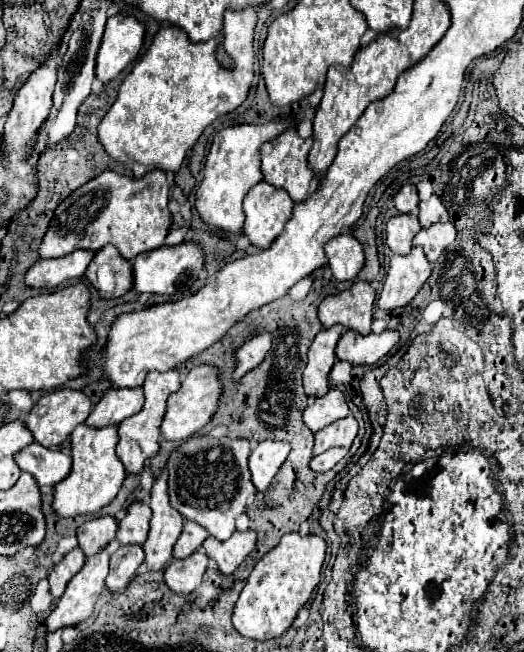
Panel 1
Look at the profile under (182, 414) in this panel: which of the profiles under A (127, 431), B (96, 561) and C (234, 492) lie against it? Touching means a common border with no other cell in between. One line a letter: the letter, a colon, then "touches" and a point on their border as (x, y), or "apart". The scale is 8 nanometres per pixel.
A: touches (165, 409)
B: apart
C: touches (191, 436)

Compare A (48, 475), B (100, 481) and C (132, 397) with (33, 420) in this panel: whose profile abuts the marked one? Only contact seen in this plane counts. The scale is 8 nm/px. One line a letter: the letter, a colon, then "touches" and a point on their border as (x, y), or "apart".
A: touches (44, 446)
B: touches (73, 429)
C: touches (88, 414)

